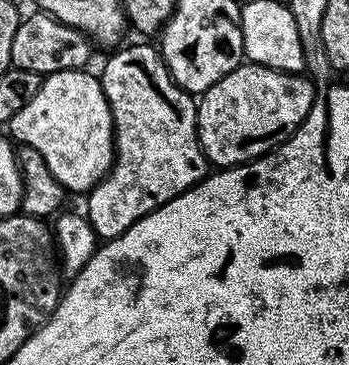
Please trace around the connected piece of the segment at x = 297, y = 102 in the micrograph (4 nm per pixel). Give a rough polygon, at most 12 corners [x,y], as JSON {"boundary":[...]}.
{"boundary":[[244,62],[198,98],[216,168],[269,154],[316,99],[301,73]]}

